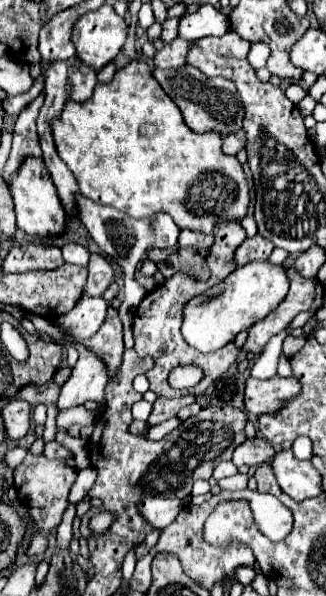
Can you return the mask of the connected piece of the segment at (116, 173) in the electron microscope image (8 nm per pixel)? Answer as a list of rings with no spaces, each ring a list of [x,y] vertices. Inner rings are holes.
[[[134,59],[126,67],[120,67],[110,83],[98,83],[92,97],[86,99],[84,103],[76,103],[76,101],[68,99],[60,117],[52,119],[52,137],[54,137],[54,145],[56,145],[60,159],[74,173],[84,197],[98,201],[98,203],[104,203],[104,205],[112,205],[118,211],[132,215],[136,219],[140,219],[144,215],[156,215],[156,211],[168,211],[168,215],[172,215],[172,219],[176,219],[176,225],[180,229],[194,229],[194,231],[202,231],[202,233],[212,233],[216,219],[244,219],[244,215],[248,211],[248,183],[246,183],[246,175],[244,175],[238,159],[222,153],[222,149],[220,149],[222,139],[216,131],[206,131],[200,135],[200,133],[192,133],[186,127],[186,123],[180,115],[180,109],[176,107],[176,103],[172,103],[172,99],[168,99],[168,95],[162,91],[158,81],[152,77],[152,69],[142,59]]]

